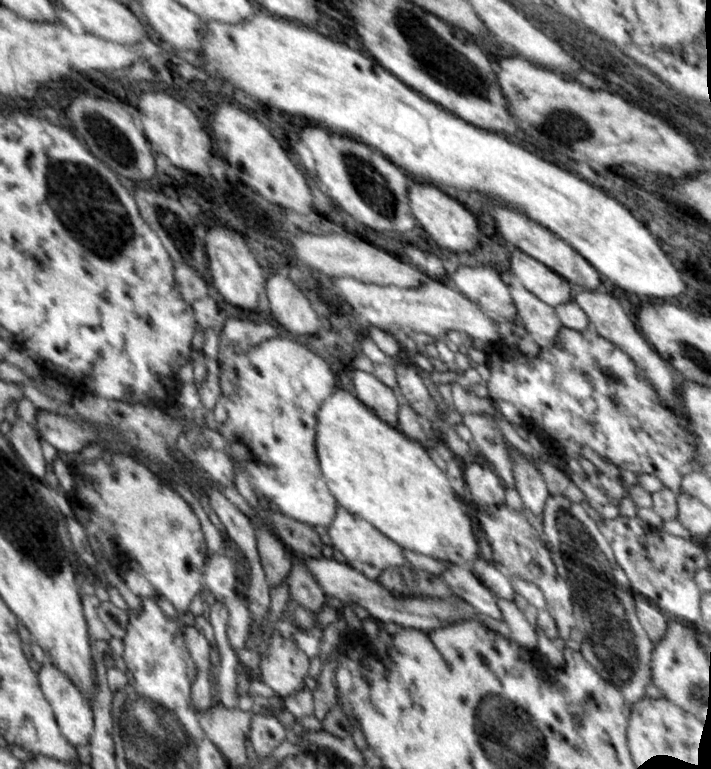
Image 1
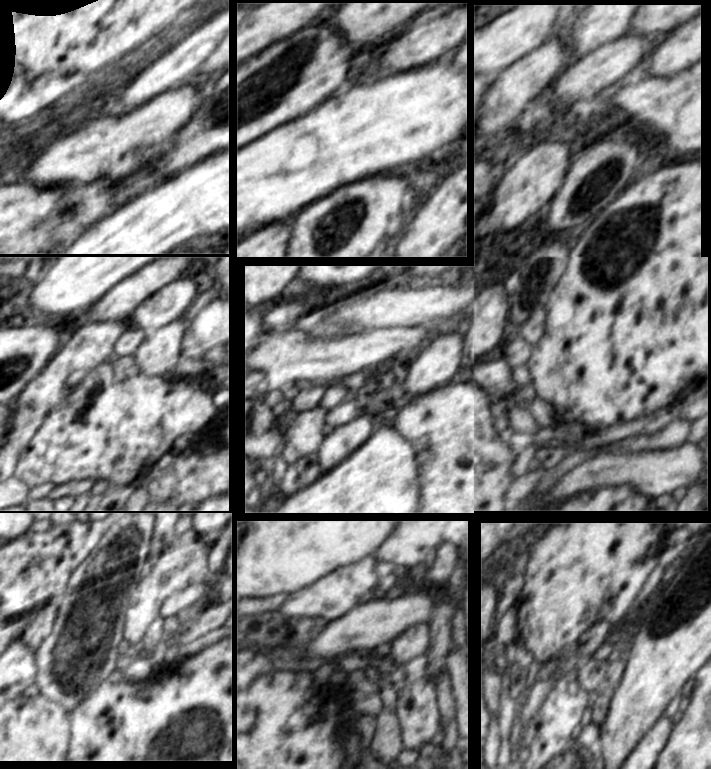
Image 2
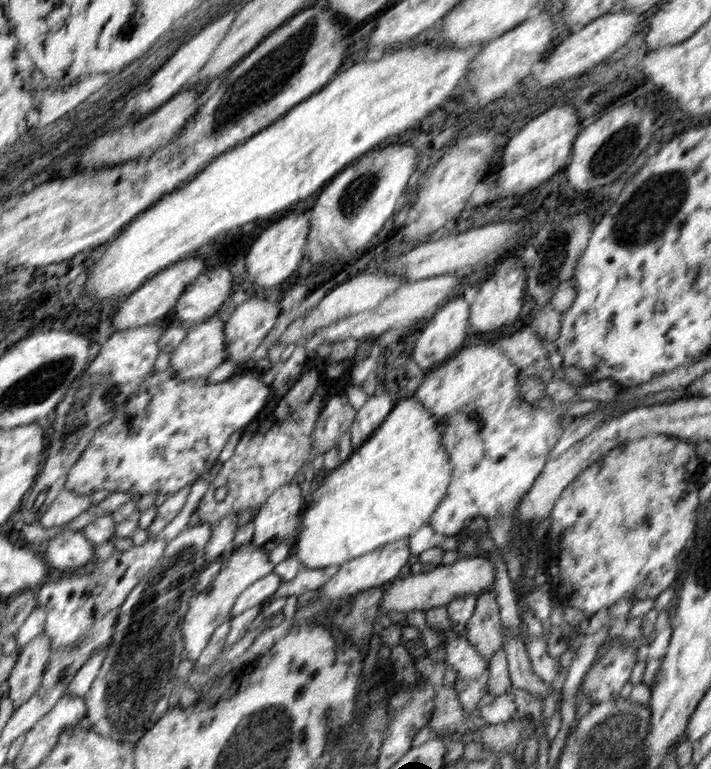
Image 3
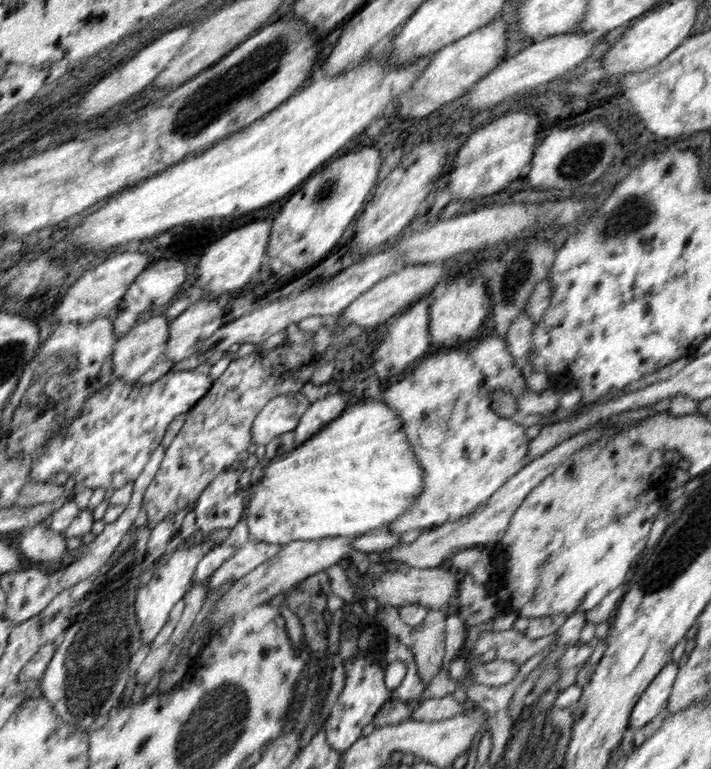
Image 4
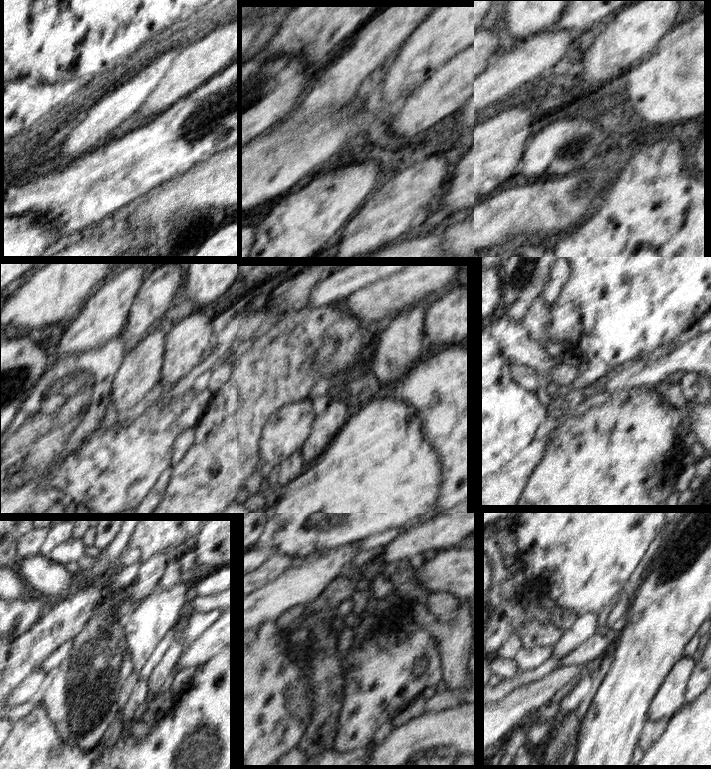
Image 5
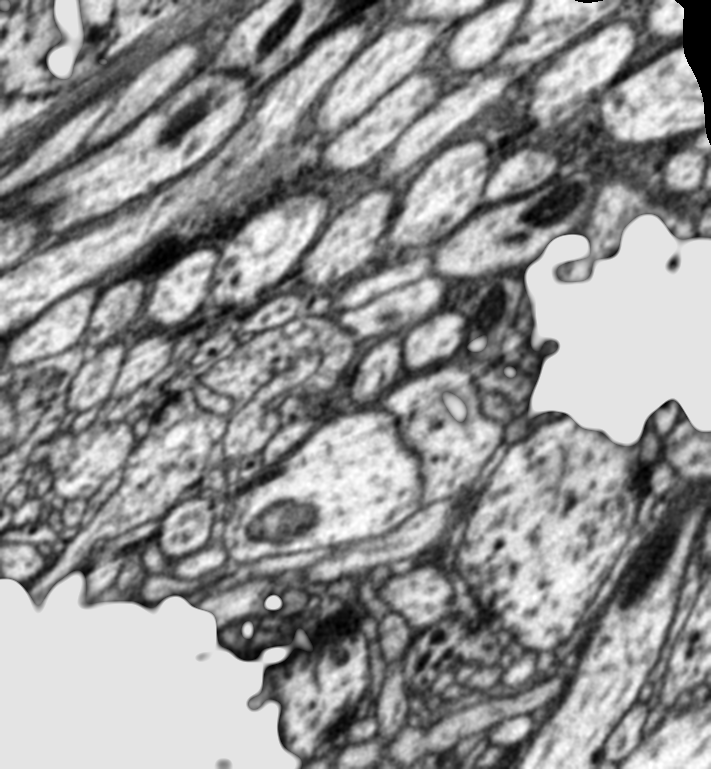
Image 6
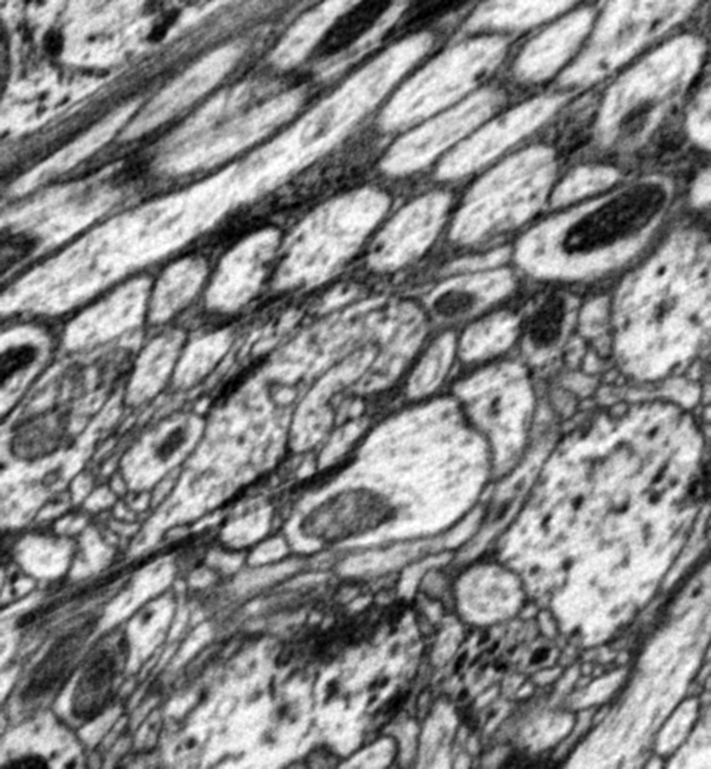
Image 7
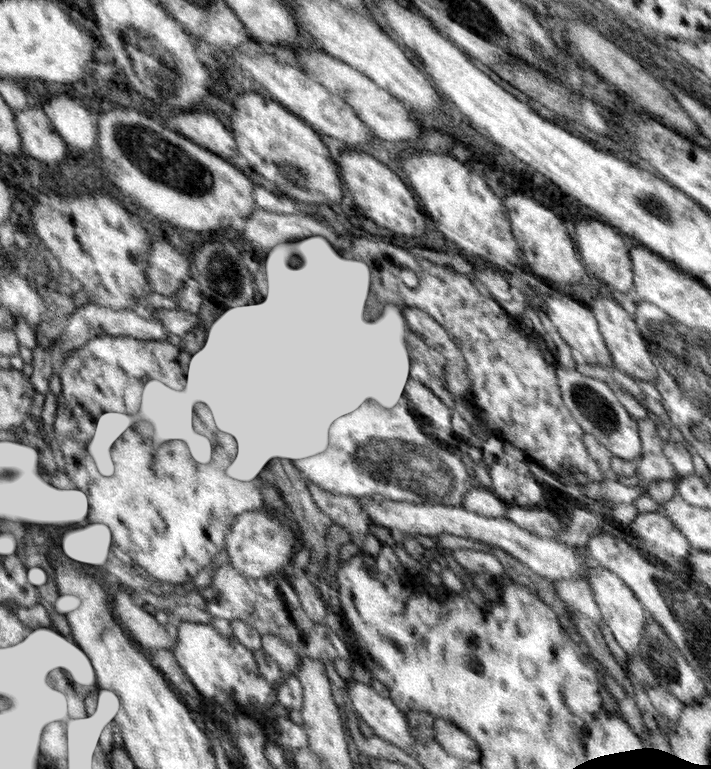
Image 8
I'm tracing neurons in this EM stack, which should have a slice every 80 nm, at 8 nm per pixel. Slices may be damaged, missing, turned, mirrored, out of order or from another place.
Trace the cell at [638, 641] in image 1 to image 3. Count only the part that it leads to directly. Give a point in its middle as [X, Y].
[129, 697]

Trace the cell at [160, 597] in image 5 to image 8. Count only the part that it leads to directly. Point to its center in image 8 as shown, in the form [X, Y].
[620, 611]

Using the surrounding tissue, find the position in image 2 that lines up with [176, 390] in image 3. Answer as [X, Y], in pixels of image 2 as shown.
[123, 393]

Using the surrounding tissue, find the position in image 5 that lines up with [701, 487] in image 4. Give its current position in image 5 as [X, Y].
[708, 469]

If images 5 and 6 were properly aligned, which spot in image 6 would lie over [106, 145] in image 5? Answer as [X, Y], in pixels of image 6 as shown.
[75, 159]

